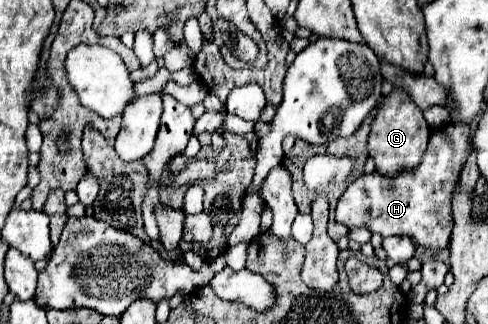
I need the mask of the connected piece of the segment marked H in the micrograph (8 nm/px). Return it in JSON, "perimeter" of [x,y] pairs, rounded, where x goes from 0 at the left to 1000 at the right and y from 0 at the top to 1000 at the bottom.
{"perimeter":[[[920,380],[891,398],[855,515],[826,522],[805,546],[777,540],[773,528],[732,546],[691,627],[691,682],[715,707],[752,701],[760,719],[777,719],[781,731],[834,725],[871,769],[912,769],[928,713],[924,602],[941,565],[945,522],[965,460],[965,398],[957,380]]]}

